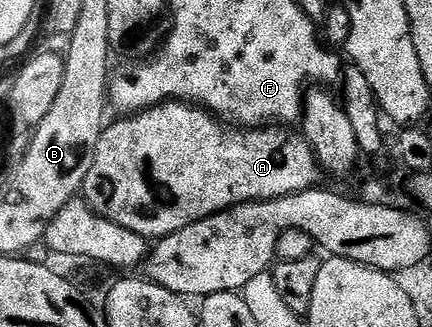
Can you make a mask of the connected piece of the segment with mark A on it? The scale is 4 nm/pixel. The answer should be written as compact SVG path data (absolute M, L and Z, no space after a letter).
M181 101L159 103L156 107L149 107L146 111L139 111L137 115L122 117L117 121L119 123L112 124L113 122L111 122L103 130L100 141L96 145L92 169L88 169L88 177L84 177L80 195L97 215L120 225L124 229L128 229L132 233L141 235L147 241L162 240L166 235L174 234L178 230L184 229L185 226L192 225L193 222L204 221L205 218L212 217L216 213L226 211L230 207L235 207L241 203L260 203L264 199L275 199L292 193L309 191L311 187L319 186L320 183L320 180L318 180L320 168L318 159L314 156L314 148L310 146L305 135L297 130L287 129L282 125L239 129L233 125L227 125L223 120L211 115L209 111L197 105Z

